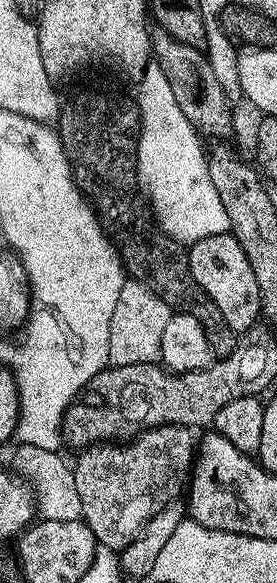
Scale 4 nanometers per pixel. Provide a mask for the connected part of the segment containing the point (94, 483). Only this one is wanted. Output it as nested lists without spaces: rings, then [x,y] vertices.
[[[166,423],[163,427],[149,427],[133,436],[129,441],[122,441],[115,445],[110,441],[103,441],[91,445],[81,452],[78,460],[73,460],[77,492],[83,506],[82,519],[89,525],[99,544],[121,553],[144,529],[146,522],[166,503],[175,502],[178,495],[183,494],[184,484],[192,471],[192,464],[196,458],[196,435],[189,427],[181,427],[179,423]]]

